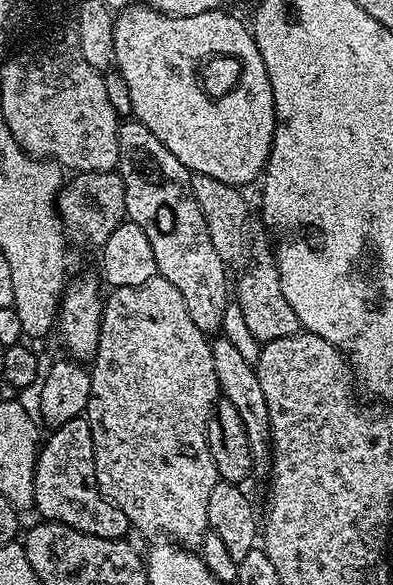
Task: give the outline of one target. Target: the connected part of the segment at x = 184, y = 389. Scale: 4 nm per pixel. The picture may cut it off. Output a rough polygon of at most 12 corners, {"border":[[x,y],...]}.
{"border":[[158,273],[106,296],[85,412],[136,532],[198,548],[220,482],[205,332]]}

